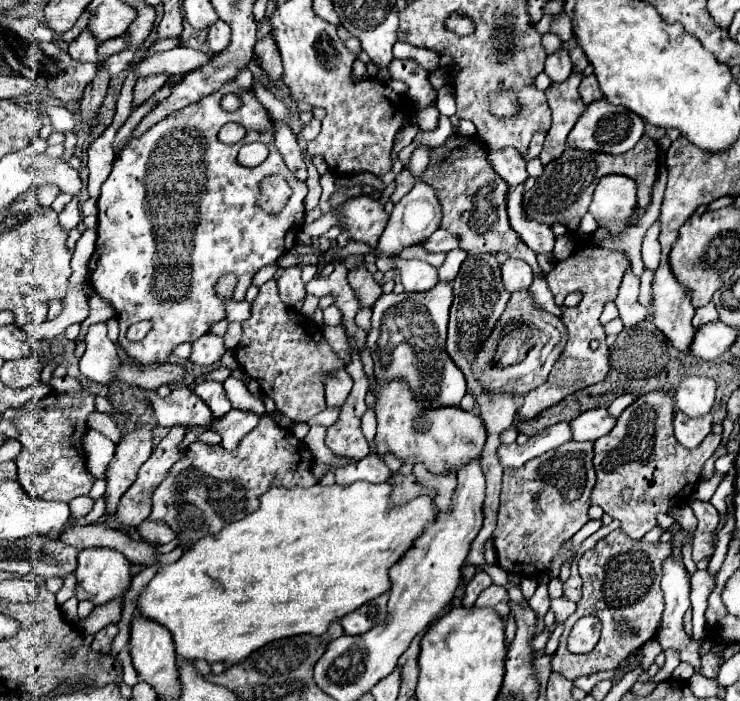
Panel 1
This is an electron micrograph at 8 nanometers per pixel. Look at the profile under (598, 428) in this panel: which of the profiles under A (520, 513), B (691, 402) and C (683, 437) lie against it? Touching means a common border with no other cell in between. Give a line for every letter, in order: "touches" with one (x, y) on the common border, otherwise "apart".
A: touches (583, 440)
B: apart
C: apart

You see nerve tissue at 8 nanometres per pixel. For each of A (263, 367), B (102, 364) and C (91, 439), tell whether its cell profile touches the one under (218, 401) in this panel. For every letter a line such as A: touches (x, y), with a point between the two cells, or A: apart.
A: apart
B: apart
C: apart

